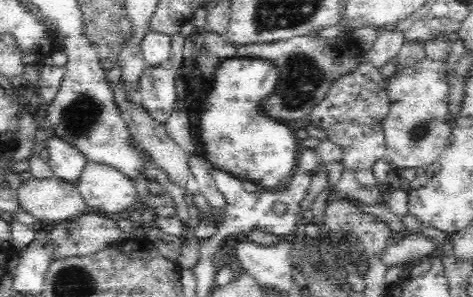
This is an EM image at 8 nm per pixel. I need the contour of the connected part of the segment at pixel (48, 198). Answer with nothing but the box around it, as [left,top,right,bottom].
[17,176,94,222]

